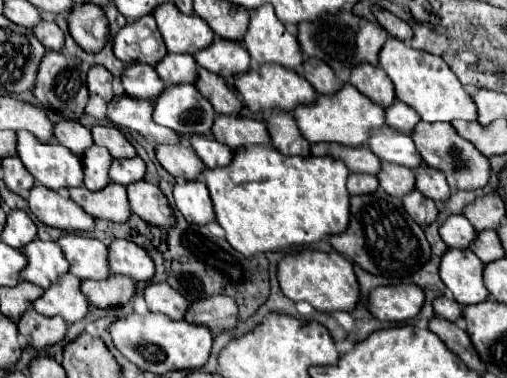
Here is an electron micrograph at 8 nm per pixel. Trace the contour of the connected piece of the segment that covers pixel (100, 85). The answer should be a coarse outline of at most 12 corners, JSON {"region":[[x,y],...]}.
{"region":[[103,66],[87,72],[87,88],[91,96],[113,100],[113,76]]}

